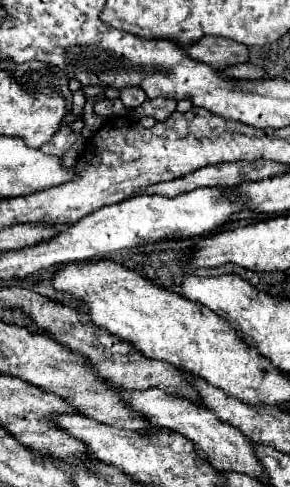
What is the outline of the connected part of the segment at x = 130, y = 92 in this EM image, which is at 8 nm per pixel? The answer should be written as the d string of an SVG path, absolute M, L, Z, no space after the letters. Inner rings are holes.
M123 87L119 99L125 107L139 107L147 99L147 95L141 91L141 87Z

